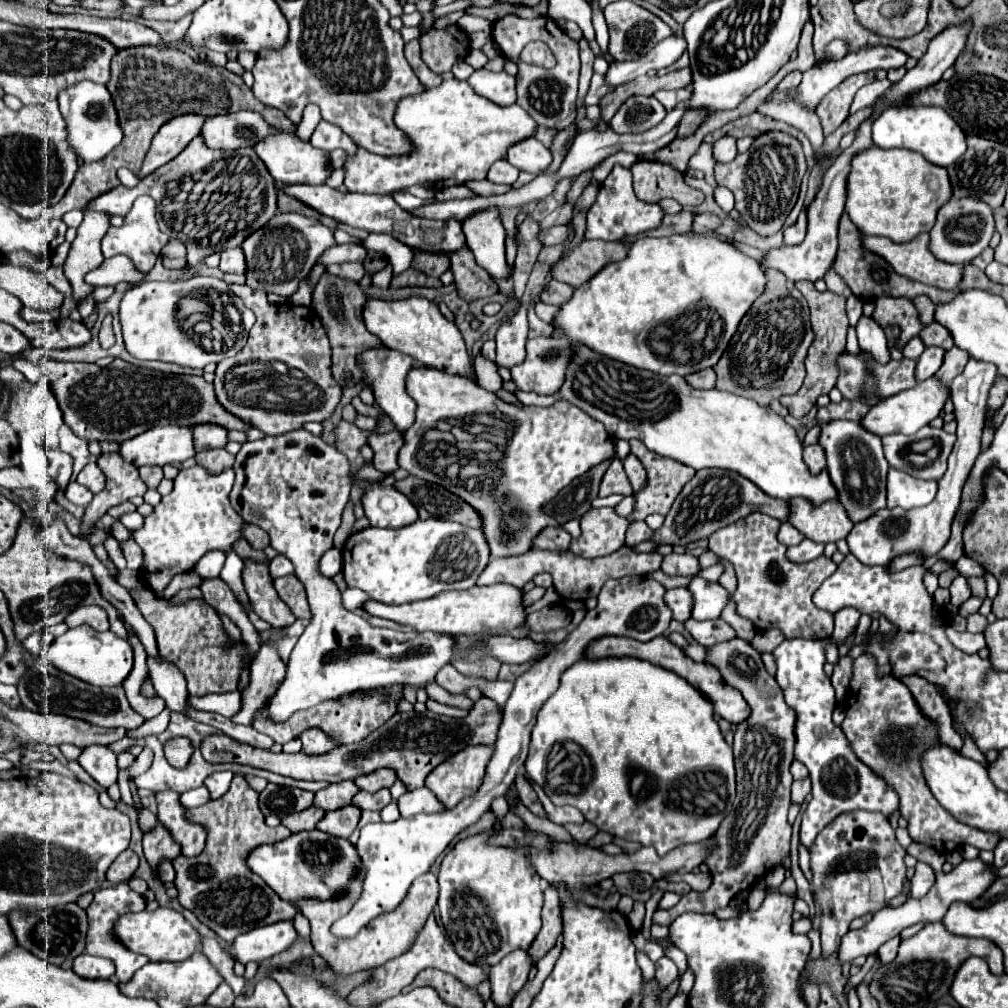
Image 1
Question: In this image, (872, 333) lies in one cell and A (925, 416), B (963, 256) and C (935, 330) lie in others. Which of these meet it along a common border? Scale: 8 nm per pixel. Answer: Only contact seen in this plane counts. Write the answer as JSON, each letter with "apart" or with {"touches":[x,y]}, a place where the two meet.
{"A":"apart","B":"apart","C":"apart"}

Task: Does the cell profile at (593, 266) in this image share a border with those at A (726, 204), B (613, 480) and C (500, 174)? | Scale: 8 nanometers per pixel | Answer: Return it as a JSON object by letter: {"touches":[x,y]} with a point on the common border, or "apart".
{"A":"apart","B":"apart","C":"apart"}

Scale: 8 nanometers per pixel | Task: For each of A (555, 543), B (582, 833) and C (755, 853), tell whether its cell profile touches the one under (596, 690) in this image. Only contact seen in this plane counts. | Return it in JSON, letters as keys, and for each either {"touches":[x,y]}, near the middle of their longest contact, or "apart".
{"A":"apart","B":{"touches":[593,824]},"C":{"touches":[736,790]}}

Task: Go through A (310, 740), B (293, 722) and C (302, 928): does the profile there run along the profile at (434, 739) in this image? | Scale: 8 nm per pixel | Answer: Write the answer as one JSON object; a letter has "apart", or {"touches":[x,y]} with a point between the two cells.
{"A":{"touches":[318,753]},"B":{"touches":[369,734]},"C":"apart"}

